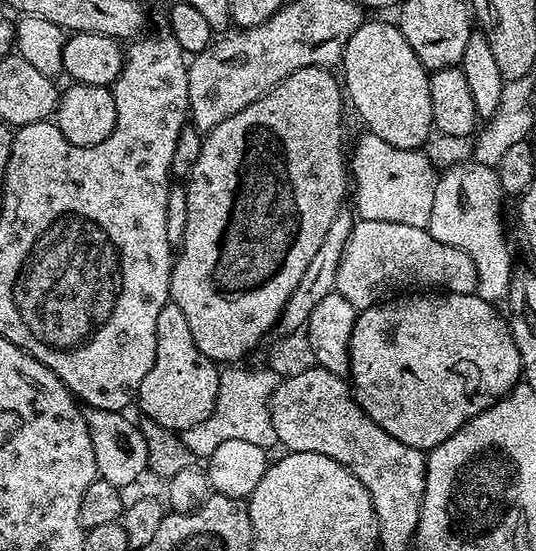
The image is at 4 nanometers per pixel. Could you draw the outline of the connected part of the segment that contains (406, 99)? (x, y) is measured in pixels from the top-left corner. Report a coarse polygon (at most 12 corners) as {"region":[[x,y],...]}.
{"region":[[363,21],[340,79],[367,132],[417,151],[430,75],[393,23]]}

